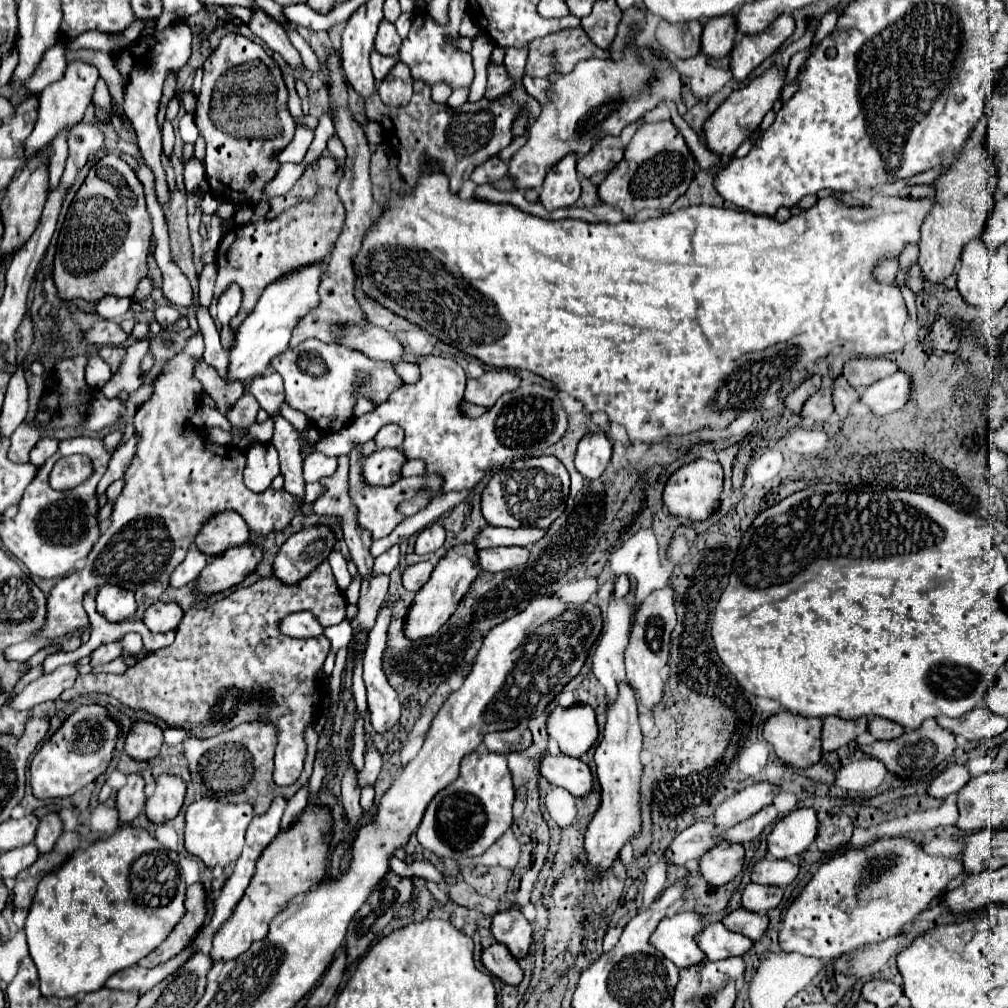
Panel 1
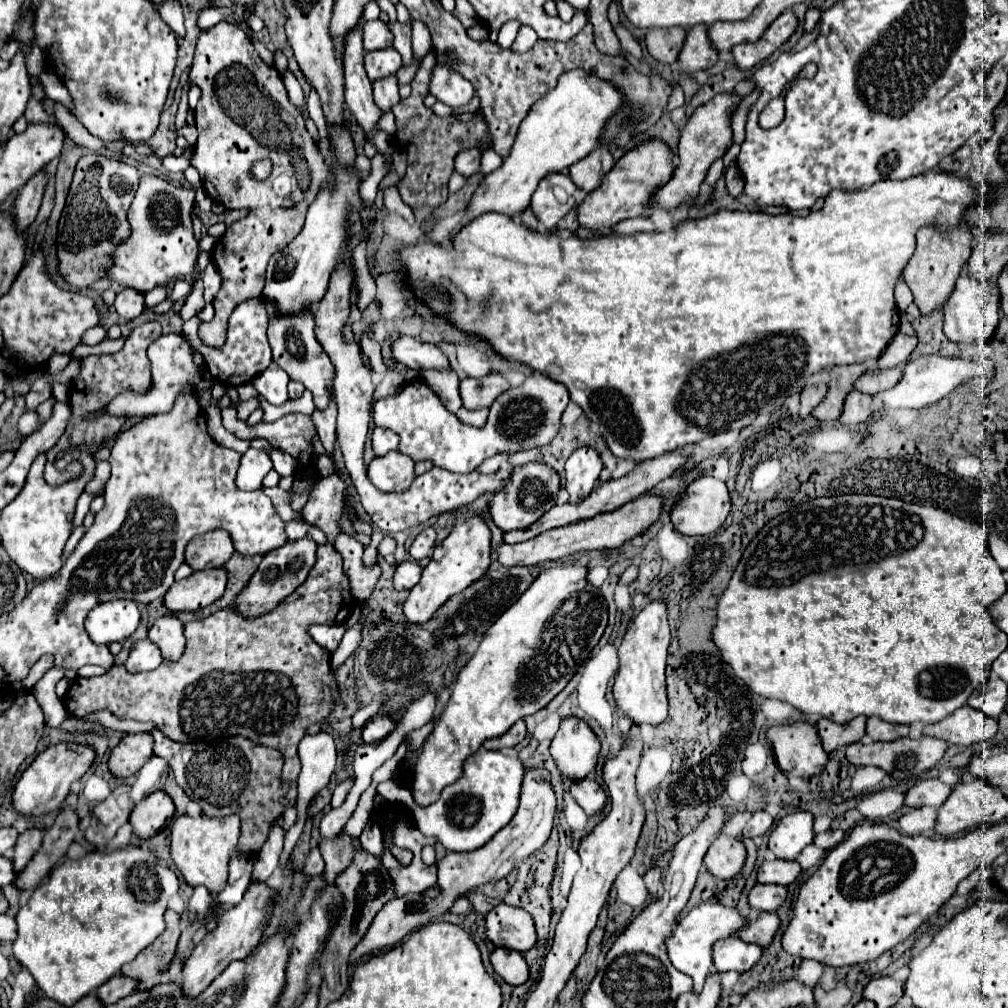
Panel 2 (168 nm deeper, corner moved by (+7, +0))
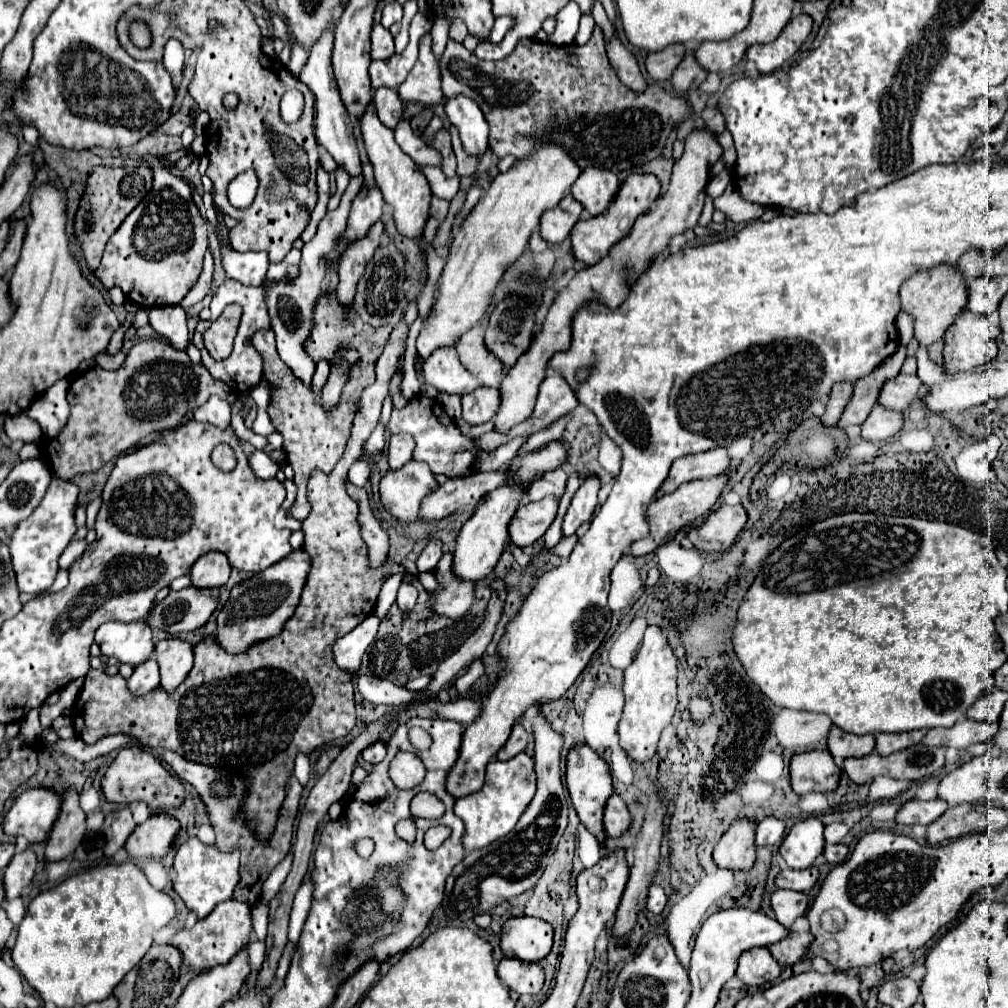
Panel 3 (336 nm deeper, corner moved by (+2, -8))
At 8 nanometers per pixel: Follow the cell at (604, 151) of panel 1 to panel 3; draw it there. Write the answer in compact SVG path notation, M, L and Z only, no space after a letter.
M586 167L572 185L572 197L582 203L590 215L606 211L620 187L618 177L604 167Z

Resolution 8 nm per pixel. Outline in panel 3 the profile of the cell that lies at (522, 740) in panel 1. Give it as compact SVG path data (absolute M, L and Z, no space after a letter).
M516 723L514 729L512 729L512 733L510 733L510 739L508 739L506 745L498 751L496 757L498 757L500 761L512 759L514 755L522 753L522 751L526 749L526 745L528 745L528 733L526 733L526 729L524 729L520 723Z

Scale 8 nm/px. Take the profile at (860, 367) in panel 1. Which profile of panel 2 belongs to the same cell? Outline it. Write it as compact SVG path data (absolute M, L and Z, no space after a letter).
M891 367L891 369L877 369L867 375L863 375L857 383L855 389L867 395L877 395L881 391L887 391L889 387L895 387L903 375L903 367Z

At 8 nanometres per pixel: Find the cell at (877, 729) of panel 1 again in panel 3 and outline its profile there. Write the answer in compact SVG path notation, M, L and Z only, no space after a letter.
M926 729L908 731L908 733L876 733L876 751L880 755L890 755L894 751L902 751L906 747L918 745L924 735Z

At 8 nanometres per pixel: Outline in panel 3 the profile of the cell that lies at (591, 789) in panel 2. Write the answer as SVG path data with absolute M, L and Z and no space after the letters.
M614 793L604 805L604 829L608 837L622 835L630 825L630 813L624 805L624 801Z

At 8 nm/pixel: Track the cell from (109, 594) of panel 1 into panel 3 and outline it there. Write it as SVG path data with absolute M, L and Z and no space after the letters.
M108 621L96 631L96 643L106 657L116 657L120 663L138 665L146 661L152 651L152 631L146 621Z

